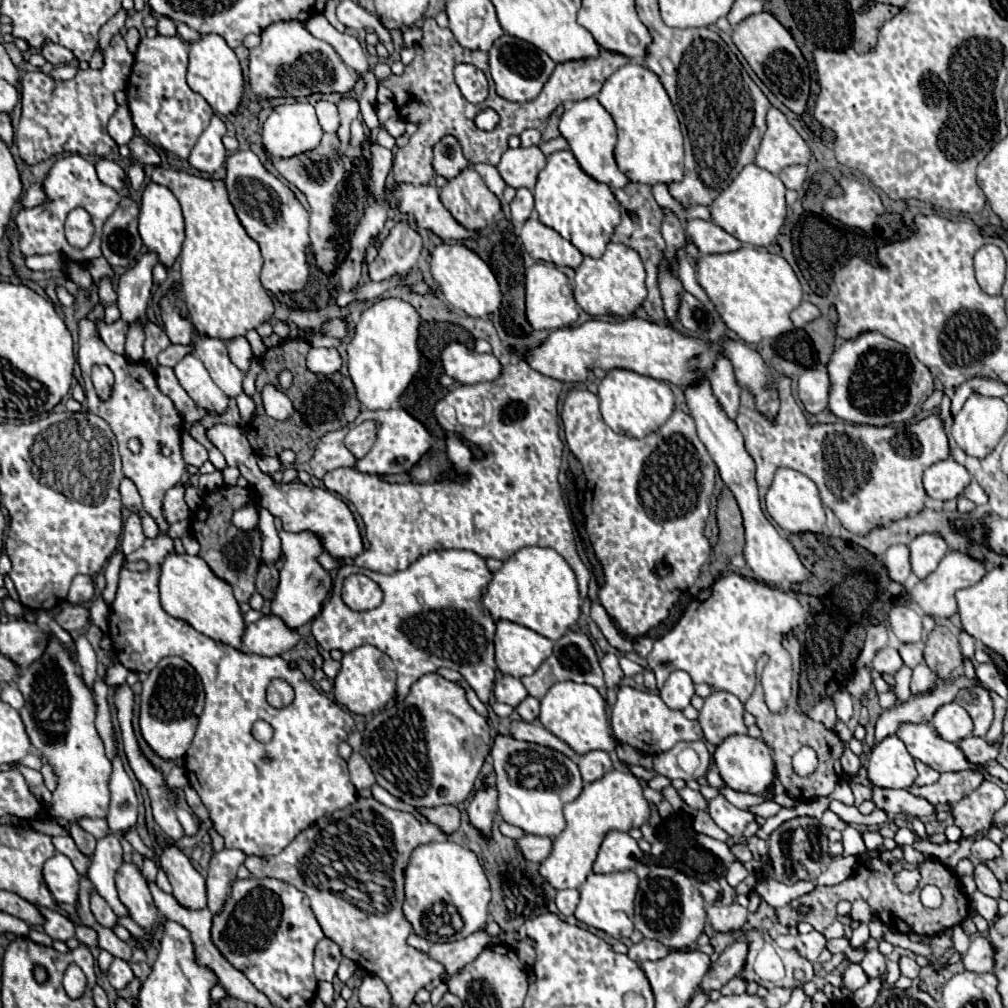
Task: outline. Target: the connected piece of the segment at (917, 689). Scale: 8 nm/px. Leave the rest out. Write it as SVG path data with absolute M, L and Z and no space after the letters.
M918 664L912 670L912 684L910 684L912 694L926 692L926 690L930 690L934 686L936 686L936 676L930 672L930 668L926 664Z

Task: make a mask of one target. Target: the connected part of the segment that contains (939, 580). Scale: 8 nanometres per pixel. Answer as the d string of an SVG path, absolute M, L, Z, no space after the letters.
M948 552L940 566L924 580L920 580L912 592L910 592L910 600L914 604L918 604L922 608L924 614L932 616L932 618L940 618L940 620L946 620L946 618L952 618L956 614L956 600L954 600L954 592L956 590L962 590L962 588L968 588L972 584L976 584L982 576L986 574L986 566L968 558L966 554L960 554L960 552Z

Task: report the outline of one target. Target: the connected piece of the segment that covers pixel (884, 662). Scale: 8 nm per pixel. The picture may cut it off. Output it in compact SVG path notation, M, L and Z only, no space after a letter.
M886 646L886 648L878 650L878 654L872 660L872 668L878 670L880 674L884 674L884 672L896 674L900 666L902 666L902 658L900 658L898 650L892 648L892 646Z

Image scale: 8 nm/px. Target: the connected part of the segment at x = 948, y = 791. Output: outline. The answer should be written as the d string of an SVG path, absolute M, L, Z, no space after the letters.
M960 770L940 774L940 780L930 786L910 786L910 794L926 798L930 804L956 804L964 796L972 794L984 782L982 770Z

